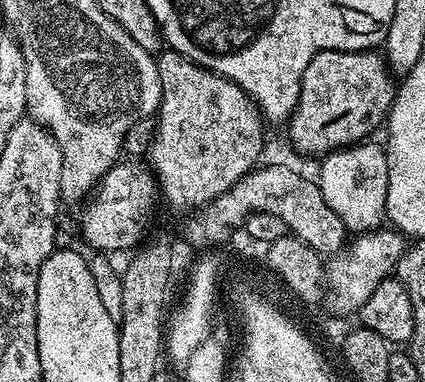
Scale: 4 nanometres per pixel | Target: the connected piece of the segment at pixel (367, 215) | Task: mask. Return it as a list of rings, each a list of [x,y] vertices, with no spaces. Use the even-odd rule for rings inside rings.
[[[362,141],[352,147],[343,147],[320,160],[319,186],[323,201],[335,209],[335,217],[343,221],[345,230],[349,233],[374,232],[387,219],[387,157],[384,146],[380,142],[373,142]]]

